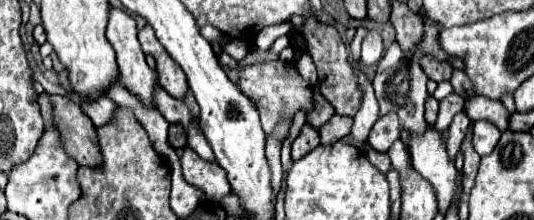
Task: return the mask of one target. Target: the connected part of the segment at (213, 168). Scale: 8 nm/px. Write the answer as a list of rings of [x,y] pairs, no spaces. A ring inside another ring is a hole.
[[[184,149],[184,155],[180,157],[180,165],[182,165],[182,175],[184,179],[194,185],[196,189],[200,189],[208,201],[220,203],[220,199],[224,195],[228,195],[230,185],[226,179],[226,173],[222,171],[220,165],[216,163],[208,163],[204,159],[200,159],[192,149]]]

